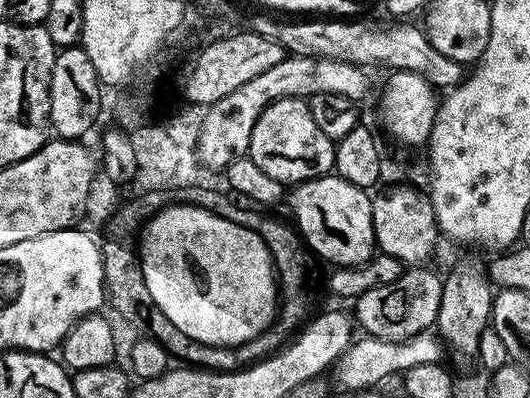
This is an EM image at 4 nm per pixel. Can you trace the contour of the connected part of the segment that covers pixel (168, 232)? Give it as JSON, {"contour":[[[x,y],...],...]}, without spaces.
{"contour":[[[187,205],[166,207],[162,211],[157,211],[148,220],[143,231],[144,240],[141,243],[139,240],[138,254],[140,257],[140,268],[146,277],[146,289],[150,289],[152,307],[164,313],[186,337],[192,338],[194,342],[205,343],[208,346],[238,347],[258,337],[271,326],[278,310],[278,278],[276,269],[273,266],[272,255],[258,231],[251,231],[242,225],[234,225],[234,221],[226,221],[201,207],[189,207]]]}

